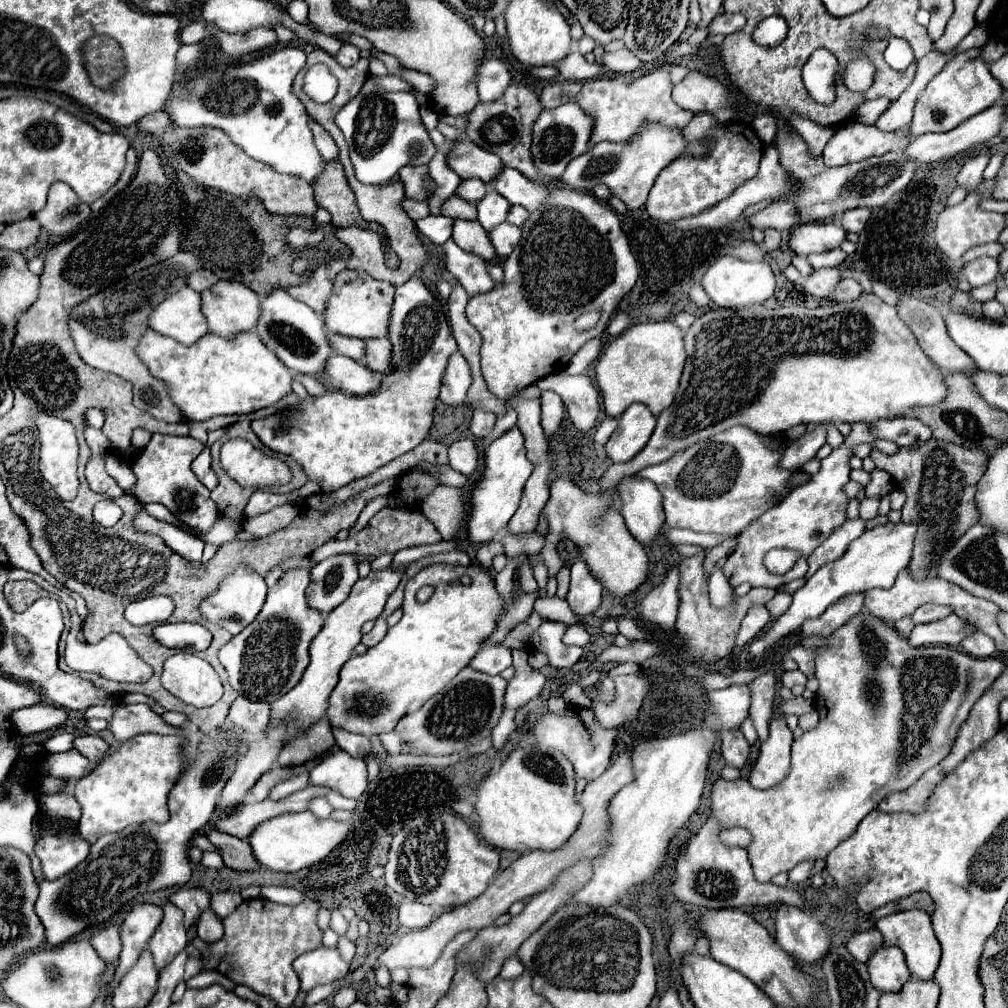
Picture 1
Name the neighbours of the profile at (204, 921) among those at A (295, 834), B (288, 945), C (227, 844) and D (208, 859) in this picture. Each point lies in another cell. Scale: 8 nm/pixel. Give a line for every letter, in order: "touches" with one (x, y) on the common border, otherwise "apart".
A: apart
B: touches (222, 935)
C: apart
D: apart

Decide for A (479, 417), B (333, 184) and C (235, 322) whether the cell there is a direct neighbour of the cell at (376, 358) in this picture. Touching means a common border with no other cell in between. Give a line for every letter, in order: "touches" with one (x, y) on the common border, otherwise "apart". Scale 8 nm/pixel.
A: apart
B: apart
C: apart

